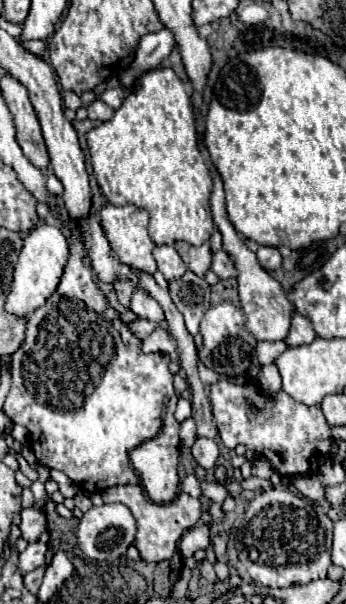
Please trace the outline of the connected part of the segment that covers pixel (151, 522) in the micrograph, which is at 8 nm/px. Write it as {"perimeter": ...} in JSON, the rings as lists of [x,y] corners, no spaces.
{"perimeter":[[[119,485],[104,490],[102,492],[102,500],[106,504],[120,502],[120,504],[128,506],[128,510],[136,518],[136,526],[138,526],[134,546],[138,548],[140,558],[146,564],[156,564],[156,562],[162,562],[166,558],[172,558],[172,554],[176,550],[176,542],[180,540],[180,536],[188,528],[198,524],[198,520],[202,518],[202,504],[200,504],[200,500],[196,500],[196,498],[184,494],[184,492],[180,492],[180,496],[174,502],[170,502],[170,504],[154,504],[154,502],[150,502],[144,496],[144,490],[140,488],[140,485]]]}

